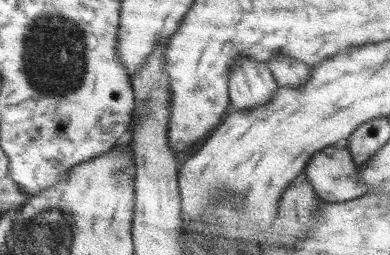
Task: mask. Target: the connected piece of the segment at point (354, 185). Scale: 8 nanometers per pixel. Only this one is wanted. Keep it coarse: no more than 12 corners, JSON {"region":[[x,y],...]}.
{"region":[[324,147],[304,170],[326,203],[368,193],[346,148]]}

